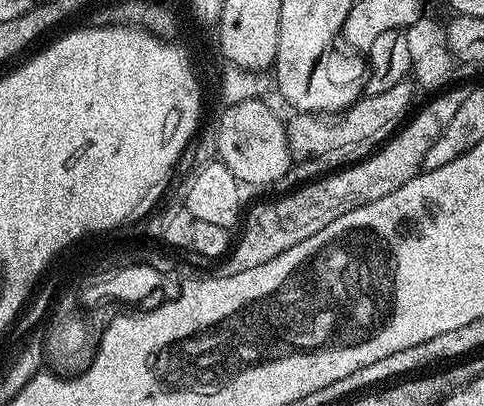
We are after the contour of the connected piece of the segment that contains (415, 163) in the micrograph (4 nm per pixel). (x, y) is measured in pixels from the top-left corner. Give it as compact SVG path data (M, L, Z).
M456 87L453 91L448 90L441 90L439 94L432 97L437 97L437 99L430 100L416 116L413 114L389 138L393 138L389 143L384 143L381 147L379 144L371 154L365 156L359 162L341 170L335 170L323 178L313 179L312 182L297 187L294 193L281 194L276 197L273 203L256 203L249 211L247 208L242 219L244 232L241 233L240 239L238 235L228 255L228 258L232 260L232 271L246 273L246 269L254 269L254 265L262 265L262 261L270 261L270 257L278 257L278 253L290 249L290 245L298 245L298 241L306 241L306 237L314 237L314 233L318 233L318 229L326 229L326 225L330 225L330 221L350 213L355 207L361 207L364 203L374 201L378 197L386 197L386 193L394 193L394 189L406 185L406 181L410 181L413 177L419 175L424 165L426 149L430 149L430 145L434 145L438 133L442 133L442 129L446 129L446 125L450 125L450 117L454 117L458 105L462 105L462 101L466 101L468 96L468 91L465 88Z

